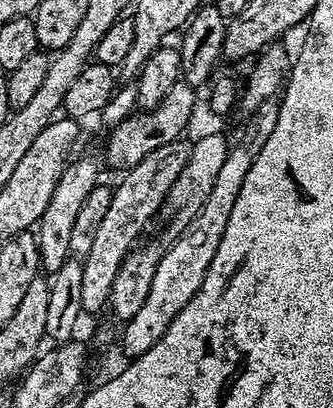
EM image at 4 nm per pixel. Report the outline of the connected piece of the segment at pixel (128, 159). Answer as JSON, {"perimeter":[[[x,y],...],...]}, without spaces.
{"perimeter":[[[179,80],[176,84],[172,84],[168,96],[164,96],[164,100],[156,104],[156,108],[152,108],[149,112],[135,112],[128,115],[119,126],[109,131],[110,139],[106,142],[107,160],[114,166],[129,168],[140,164],[140,160],[144,160],[148,152],[153,152],[163,144],[183,137],[187,133],[186,125],[194,114],[194,94],[196,94],[195,87],[189,86],[185,80]]]}

